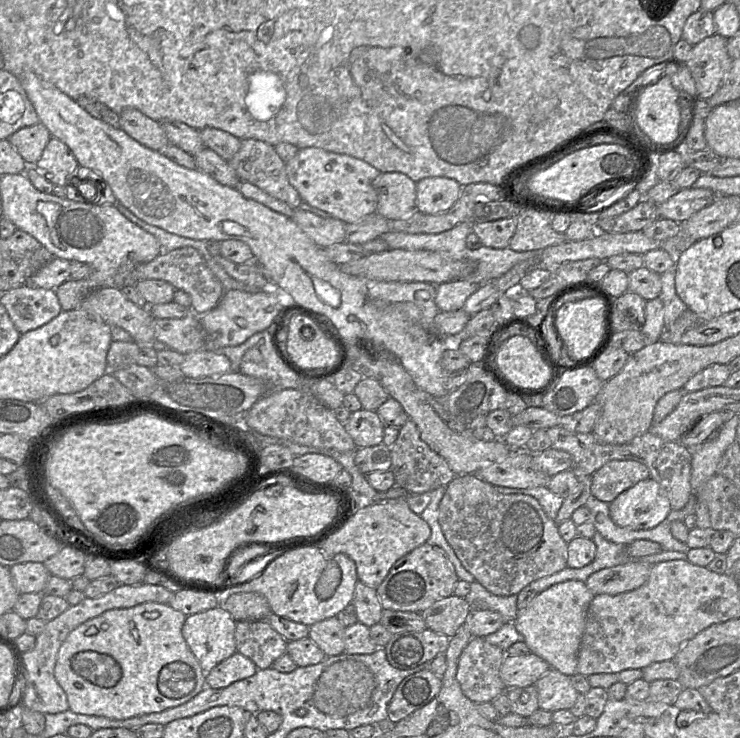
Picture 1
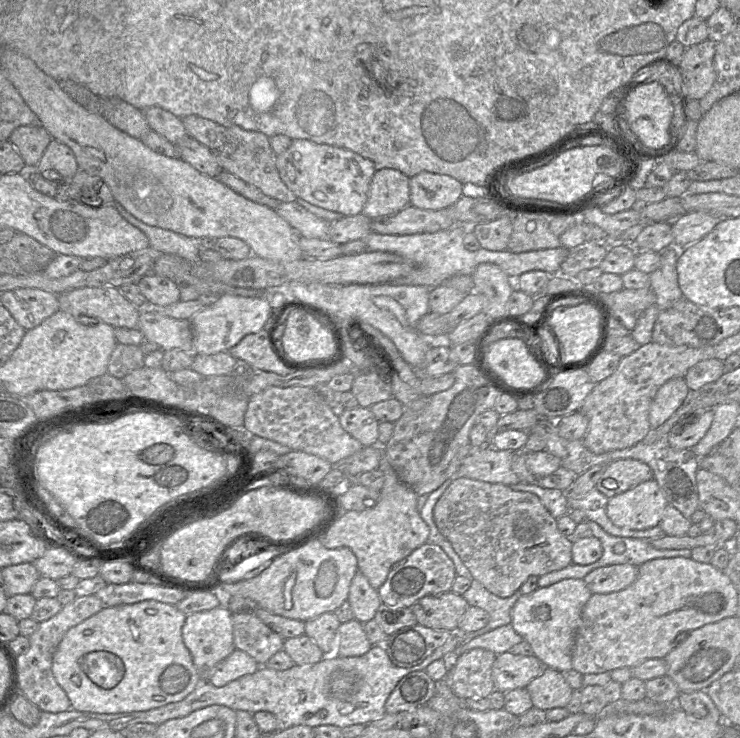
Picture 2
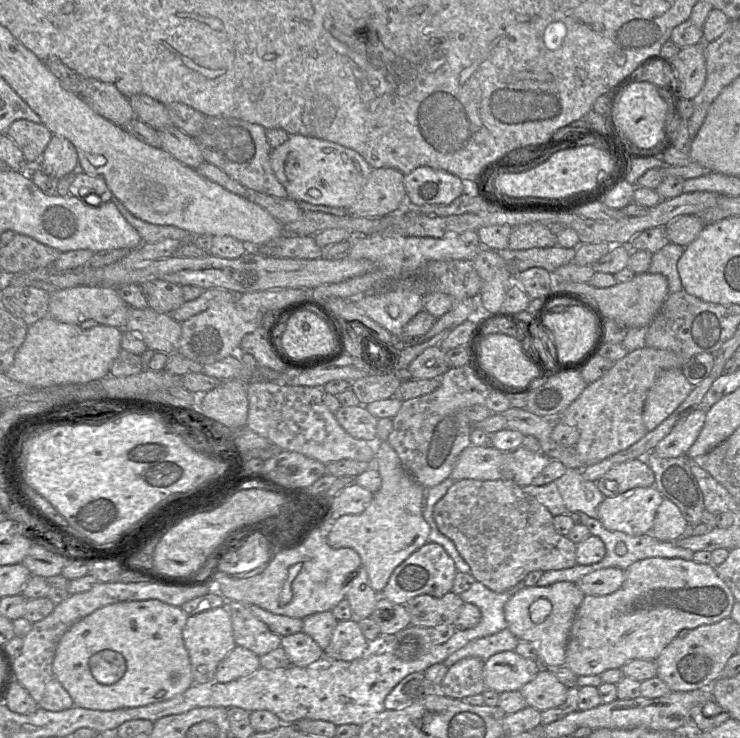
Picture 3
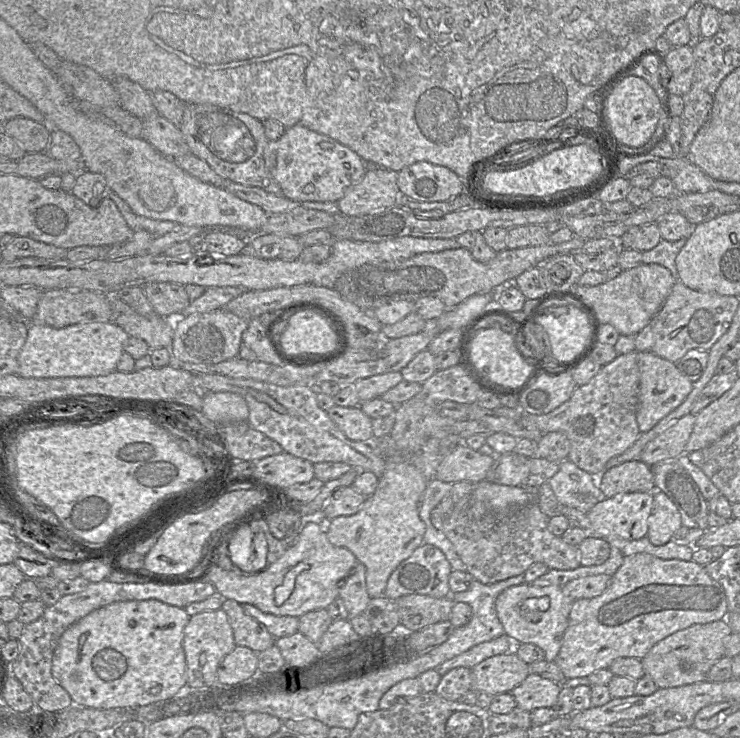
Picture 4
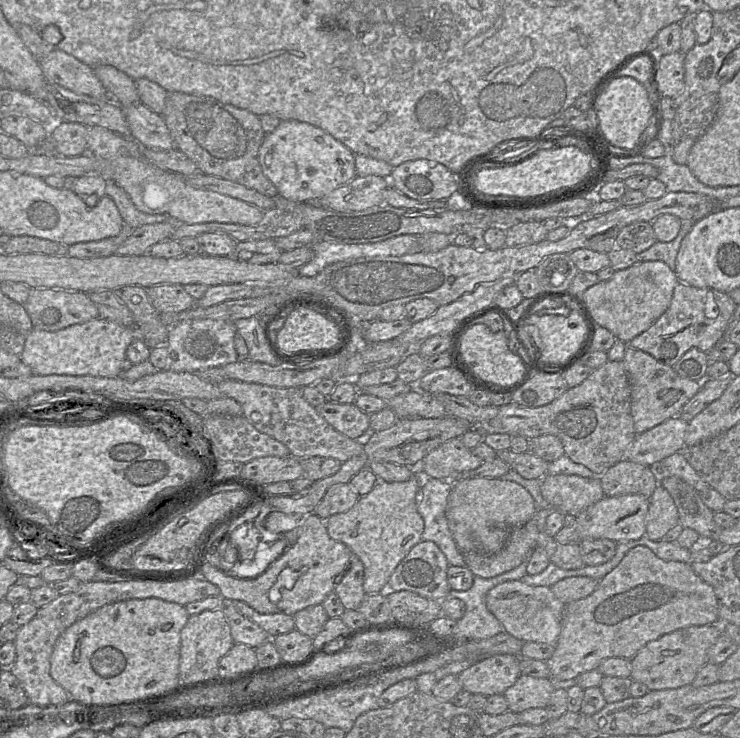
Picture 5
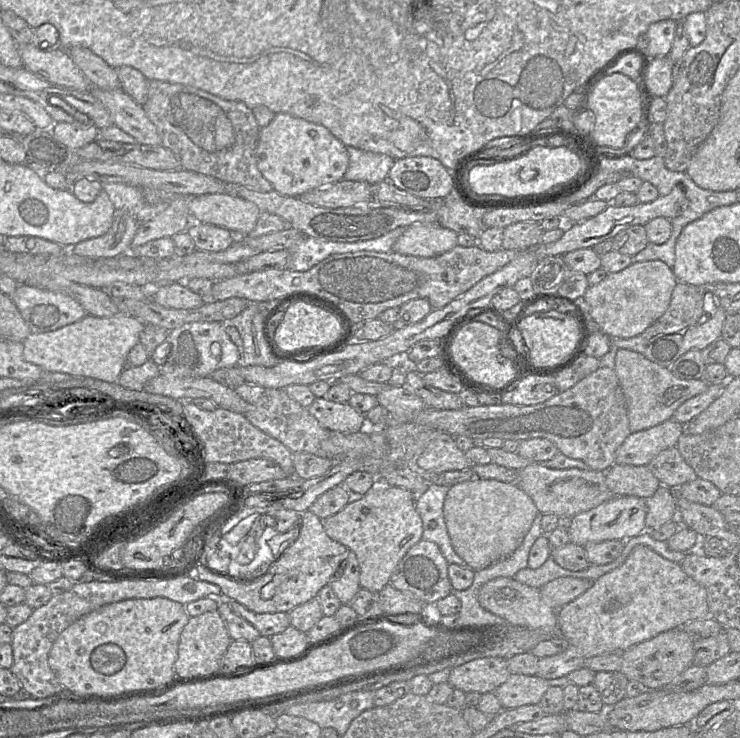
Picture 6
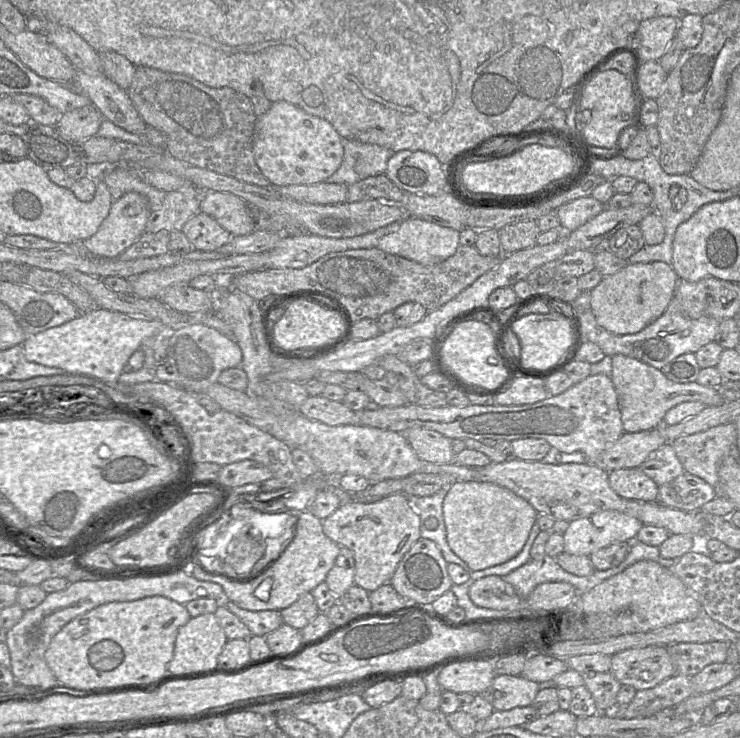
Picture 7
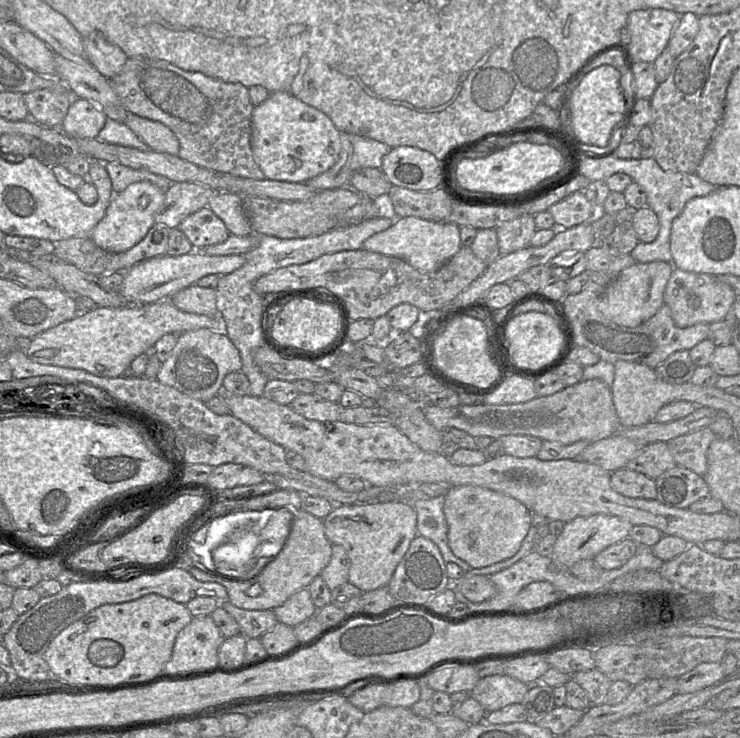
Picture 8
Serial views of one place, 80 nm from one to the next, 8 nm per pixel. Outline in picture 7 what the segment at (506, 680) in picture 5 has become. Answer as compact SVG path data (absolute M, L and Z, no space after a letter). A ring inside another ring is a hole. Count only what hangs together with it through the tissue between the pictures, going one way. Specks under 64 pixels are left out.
M491 660L447 664L436 672L441 688L456 694L481 694L490 687L496 676Z

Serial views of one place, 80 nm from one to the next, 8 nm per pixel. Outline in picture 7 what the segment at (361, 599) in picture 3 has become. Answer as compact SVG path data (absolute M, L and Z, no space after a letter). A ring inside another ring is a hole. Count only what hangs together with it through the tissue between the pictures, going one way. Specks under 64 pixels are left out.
M341 547L333 567L326 576L325 583L332 594L339 599L354 585L354 576L355 559L353 553L350 549Z

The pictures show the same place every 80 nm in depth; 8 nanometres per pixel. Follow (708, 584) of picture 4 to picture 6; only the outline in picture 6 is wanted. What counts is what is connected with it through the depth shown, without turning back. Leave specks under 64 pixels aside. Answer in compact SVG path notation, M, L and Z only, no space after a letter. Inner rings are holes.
M645 545L635 546L619 567L592 582L586 592L557 612L558 633L569 645L562 653L538 659L536 676L545 680L566 677L572 671L584 667L585 660L590 657L621 654L633 645L654 638L660 633L710 616L704 587L689 577L680 564L663 558Z

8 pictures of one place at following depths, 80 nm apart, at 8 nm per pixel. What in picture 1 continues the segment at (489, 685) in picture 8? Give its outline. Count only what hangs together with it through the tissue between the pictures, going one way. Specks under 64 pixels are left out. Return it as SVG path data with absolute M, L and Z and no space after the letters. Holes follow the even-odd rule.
M551 668L539 678L534 686L538 693L538 705L541 710L550 711L570 710L578 697L570 677Z

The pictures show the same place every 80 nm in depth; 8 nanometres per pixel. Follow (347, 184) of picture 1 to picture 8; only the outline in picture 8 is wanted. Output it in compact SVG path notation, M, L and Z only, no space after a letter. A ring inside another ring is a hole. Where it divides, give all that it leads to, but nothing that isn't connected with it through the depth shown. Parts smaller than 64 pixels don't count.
M272 92L252 112L253 156L266 179L305 183L336 163L341 151L340 132L323 112L287 92Z

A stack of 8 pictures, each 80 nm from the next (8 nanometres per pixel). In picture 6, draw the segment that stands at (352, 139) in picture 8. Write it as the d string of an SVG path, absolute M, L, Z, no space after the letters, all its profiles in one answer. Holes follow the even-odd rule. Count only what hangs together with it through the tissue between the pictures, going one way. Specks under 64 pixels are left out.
M350 146L346 149L349 165L344 174L344 180L366 181L372 185L387 179L395 161L393 158Z

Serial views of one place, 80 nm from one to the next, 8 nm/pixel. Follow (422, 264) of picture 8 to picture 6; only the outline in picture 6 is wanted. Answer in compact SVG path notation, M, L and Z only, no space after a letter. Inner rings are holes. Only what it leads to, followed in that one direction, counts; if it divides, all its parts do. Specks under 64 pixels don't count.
M412 224L393 245L393 251L423 258L445 253L457 246L458 234L439 224Z

